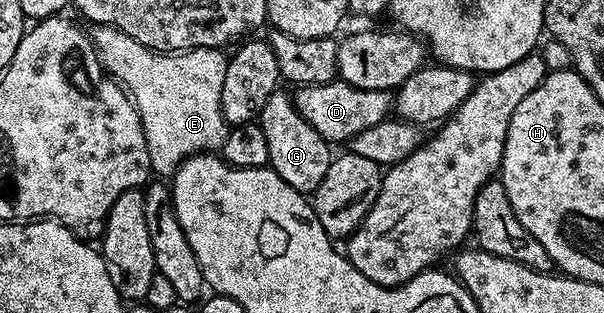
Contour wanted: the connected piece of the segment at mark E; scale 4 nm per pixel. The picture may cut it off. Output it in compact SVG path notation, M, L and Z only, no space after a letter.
M99 25L91 28L90 38L96 46L101 68L128 92L131 101L136 104L136 112L140 114L140 124L146 137L150 165L155 174L170 177L192 155L219 152L220 146L226 141L230 126L222 117L222 81L226 81L228 64L223 50L199 47L193 51L161 53L138 45L134 37L126 37L126 33L118 29Z

